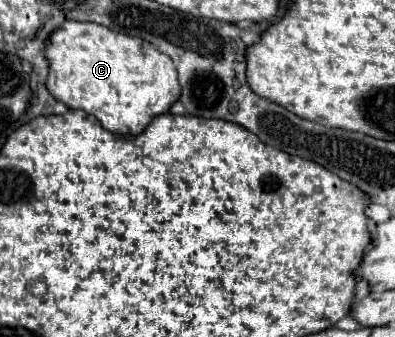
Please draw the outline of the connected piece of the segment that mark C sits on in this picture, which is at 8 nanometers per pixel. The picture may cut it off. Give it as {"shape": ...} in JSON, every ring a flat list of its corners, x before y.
{"shape":[[64,21,56,31,50,33,44,49,48,61,46,87,56,101,62,101,70,109,82,109,94,115,100,125,116,135,140,133,156,115,168,113,170,105,180,97,178,73,168,55,160,53,152,43,110,31,98,23]]}

